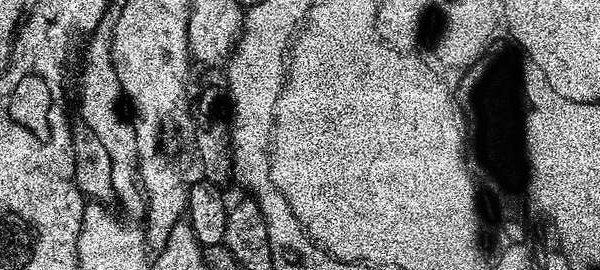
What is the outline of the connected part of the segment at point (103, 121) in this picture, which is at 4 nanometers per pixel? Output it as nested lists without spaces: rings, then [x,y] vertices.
[[[95,30],[90,33],[89,39],[91,41],[87,44],[87,53],[83,56],[83,81],[79,84],[79,112],[81,115],[82,123],[85,123],[89,126],[89,130],[93,130],[97,134],[97,138],[101,138],[101,142],[105,142],[105,150],[109,152],[112,158],[118,157],[118,152],[128,152],[130,153],[132,149],[135,147],[135,126],[134,123],[130,119],[126,120],[123,117],[123,112],[119,109],[119,100],[121,104],[121,97],[123,96],[123,91],[121,90],[121,86],[119,85],[119,79],[117,78],[117,70],[113,66],[113,58],[111,57],[111,32],[105,30],[105,32],[101,32],[101,30]]]

